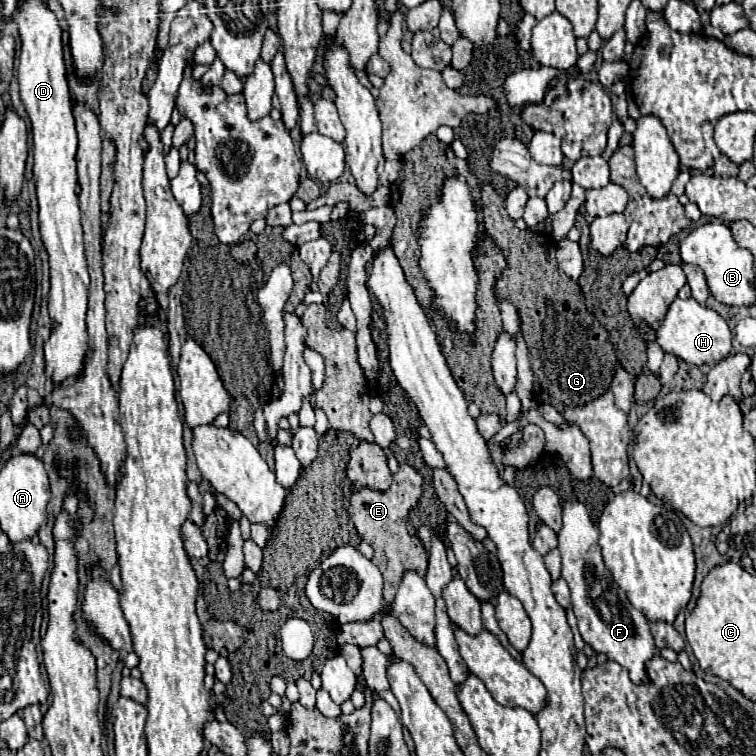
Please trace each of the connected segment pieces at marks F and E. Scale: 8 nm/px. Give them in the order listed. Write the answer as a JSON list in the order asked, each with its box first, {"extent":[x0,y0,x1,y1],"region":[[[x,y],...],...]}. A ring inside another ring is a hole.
[{"extent":[559,501,657,683],"region":[[[565,501],[563,529],[559,533],[559,551],[563,559],[561,577],[571,589],[571,605],[577,617],[579,633],[583,641],[593,647],[593,651],[605,653],[611,661],[625,667],[633,683],[645,683],[649,681],[647,661],[657,653],[649,631],[649,621],[641,611],[635,611],[633,605],[629,605],[627,595],[611,579],[609,569],[603,565],[597,539],[599,529],[593,525],[587,507],[579,501]]]},{"extent":[349,465,427,605],"region":[[[401,465],[401,471],[393,475],[393,483],[387,491],[373,491],[373,489],[361,489],[357,493],[351,493],[349,497],[349,515],[351,521],[357,527],[357,533],[363,541],[367,541],[373,549],[373,563],[379,567],[385,589],[383,589],[383,601],[385,605],[393,603],[393,597],[399,589],[401,577],[409,569],[417,569],[421,577],[425,577],[427,569],[427,551],[423,543],[417,537],[411,537],[405,527],[405,519],[409,511],[419,503],[419,497],[423,493],[423,477],[419,471],[415,471],[411,465]]]}]

